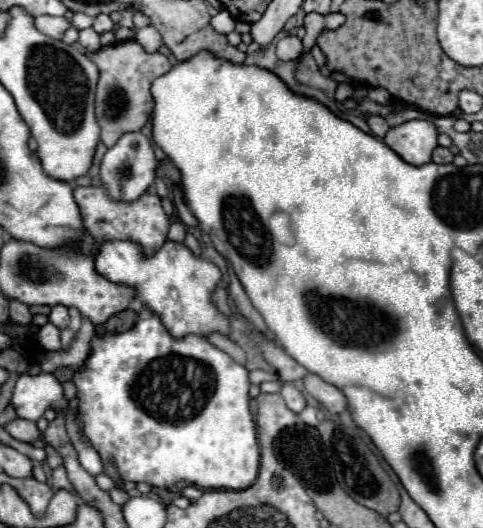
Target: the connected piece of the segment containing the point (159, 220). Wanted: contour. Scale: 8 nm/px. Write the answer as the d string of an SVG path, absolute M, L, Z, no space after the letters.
M76 187L74 199L82 211L84 227L98 241L132 239L132 241L140 243L140 247L146 255L152 255L154 251L158 251L166 241L170 219L164 213L158 195L144 193L140 199L136 199L132 203L118 203L118 201L112 201L108 197L106 189L102 189L102 187Z

